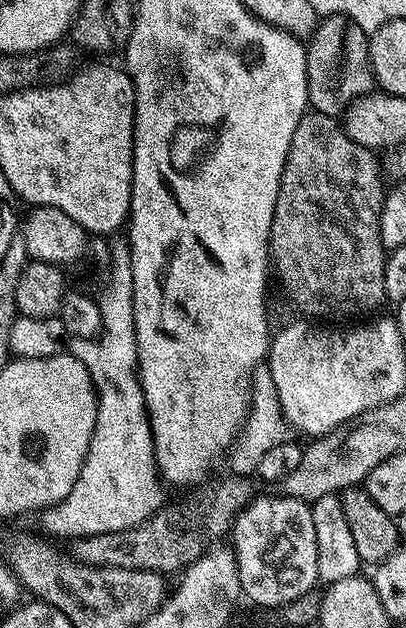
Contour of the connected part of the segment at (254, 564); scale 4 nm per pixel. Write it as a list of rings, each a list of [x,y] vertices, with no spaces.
[[[277,496],[278,498],[255,497],[241,512],[238,519],[234,521],[232,527],[232,549],[238,567],[240,568],[240,584],[243,595],[247,599],[251,598],[258,606],[273,606],[279,608],[288,604],[297,597],[304,596],[305,593],[313,591],[318,581],[316,572],[316,528],[312,528],[312,512],[307,503]]]

